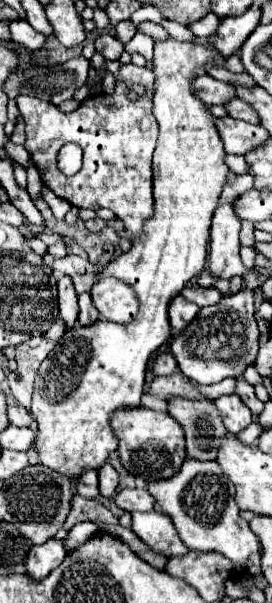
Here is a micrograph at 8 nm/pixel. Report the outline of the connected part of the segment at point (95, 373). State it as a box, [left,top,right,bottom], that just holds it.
[32,35,228,479]

